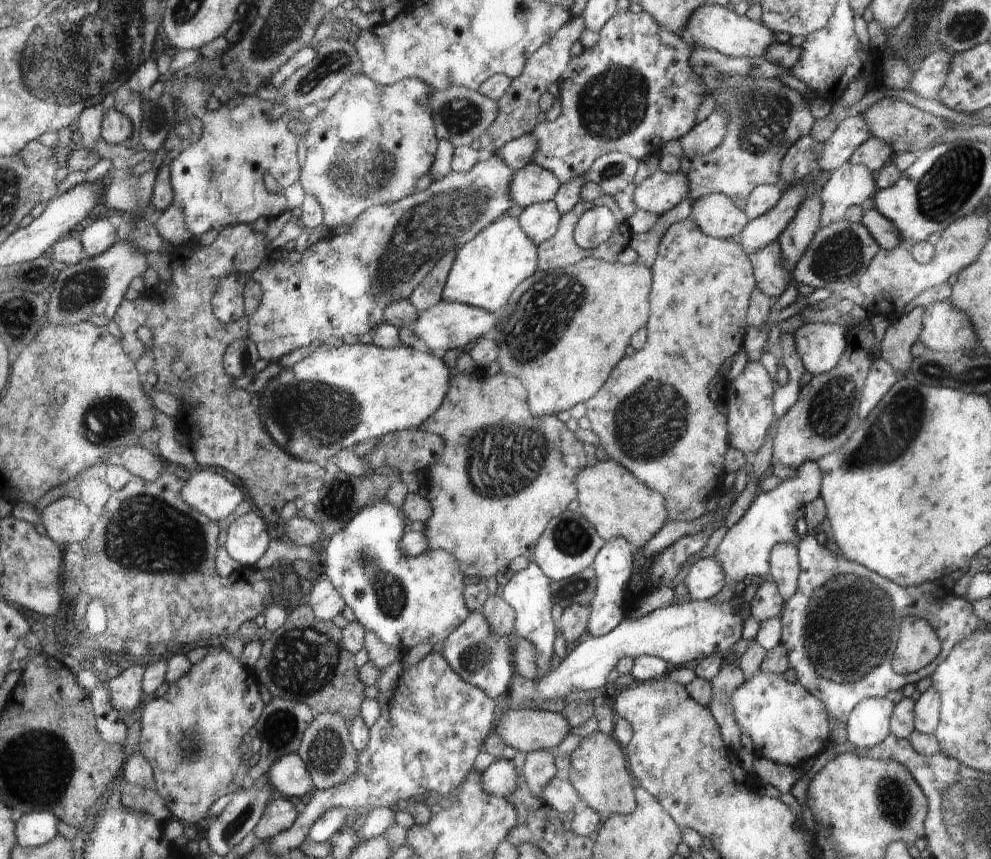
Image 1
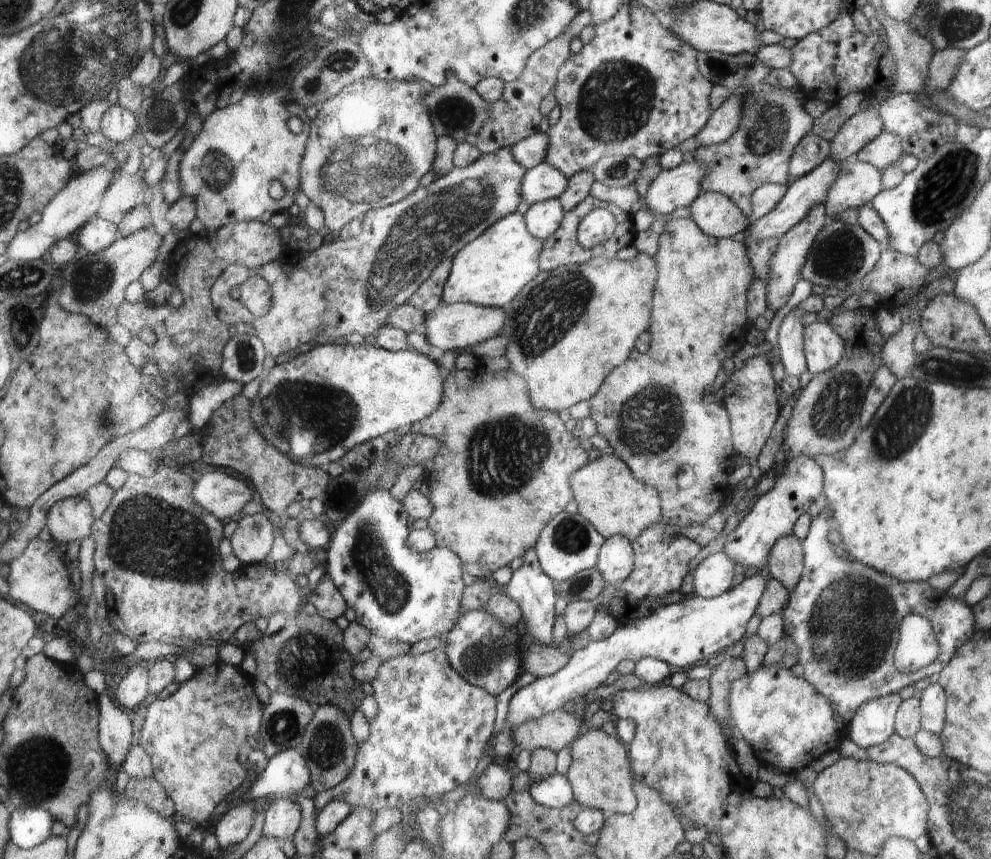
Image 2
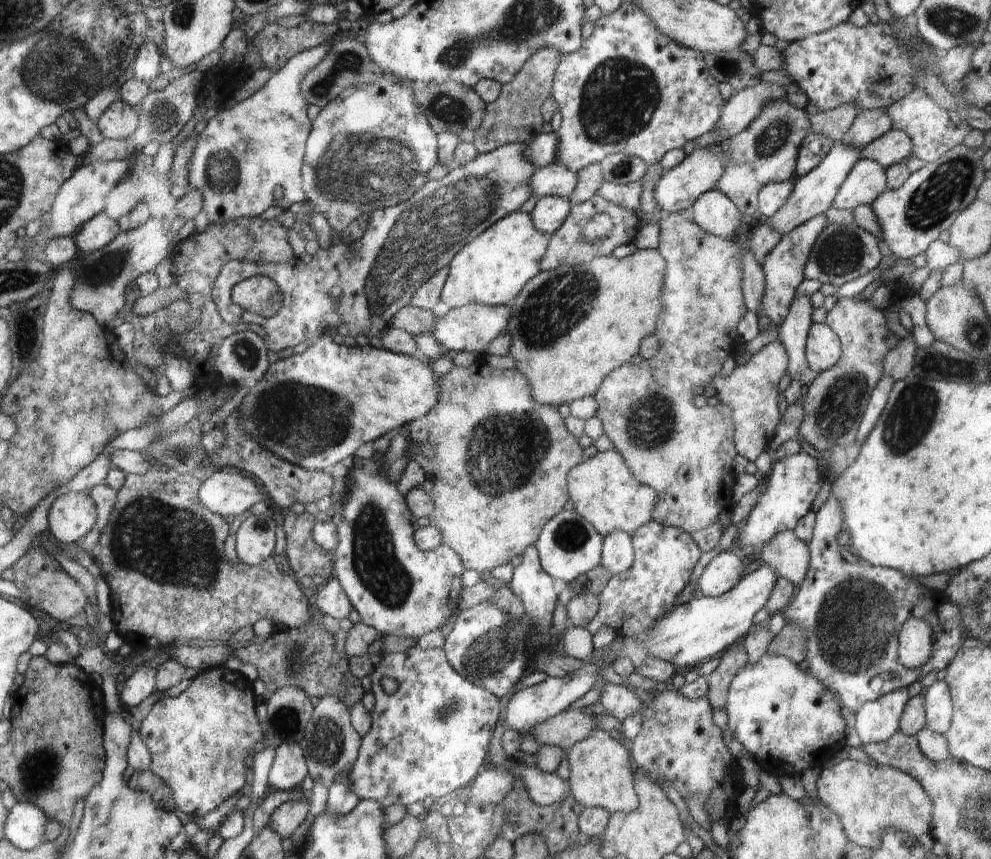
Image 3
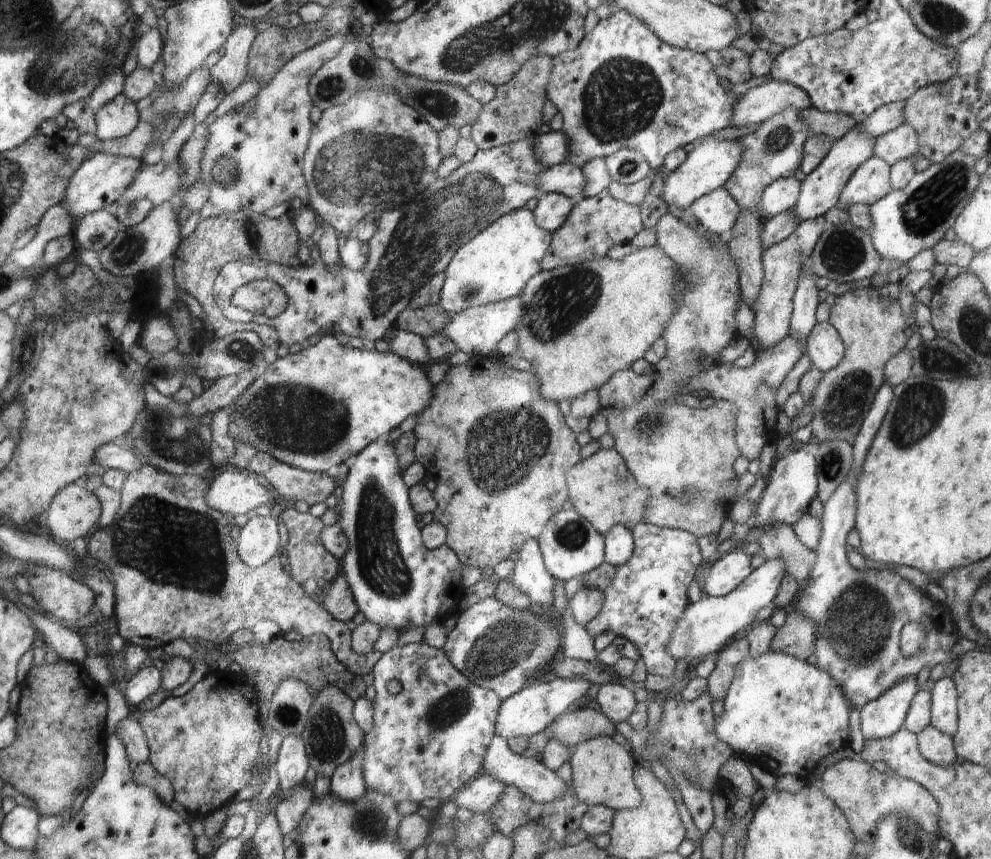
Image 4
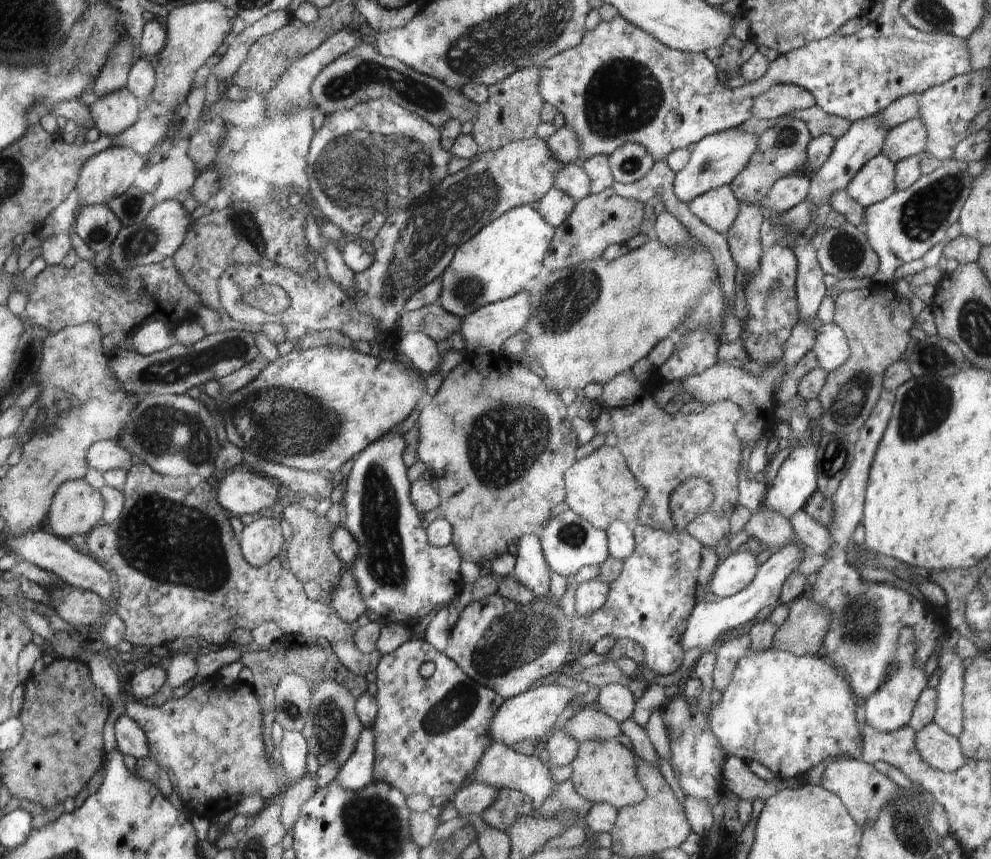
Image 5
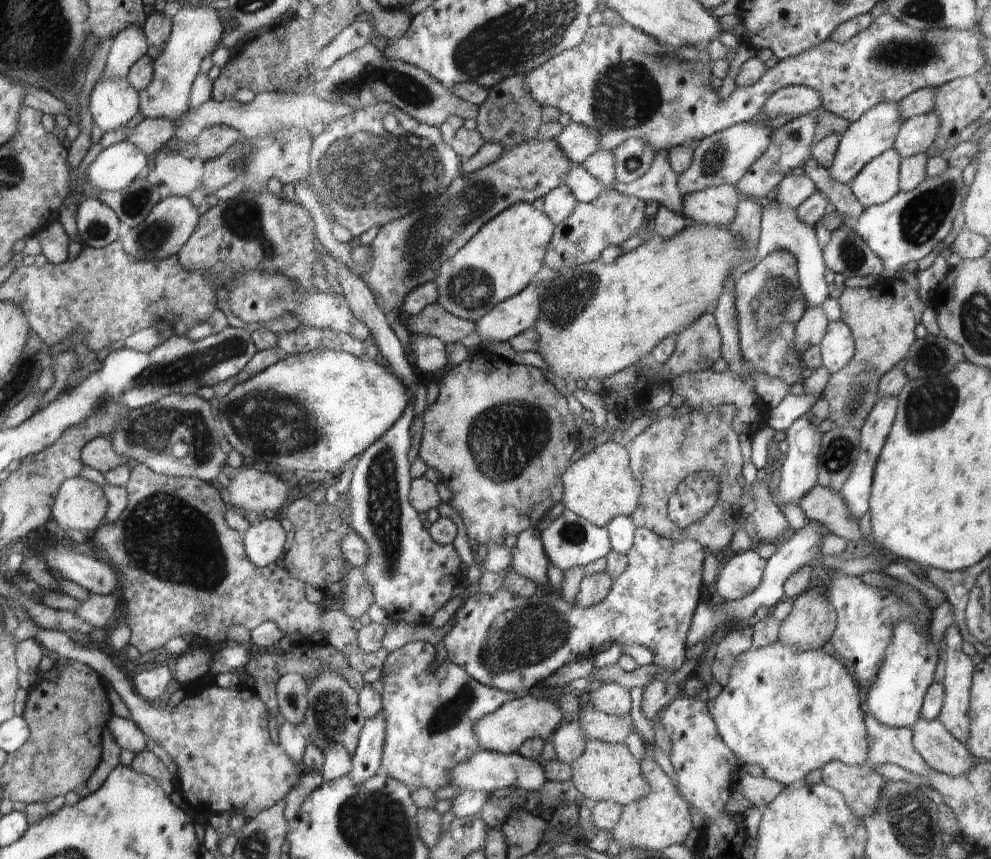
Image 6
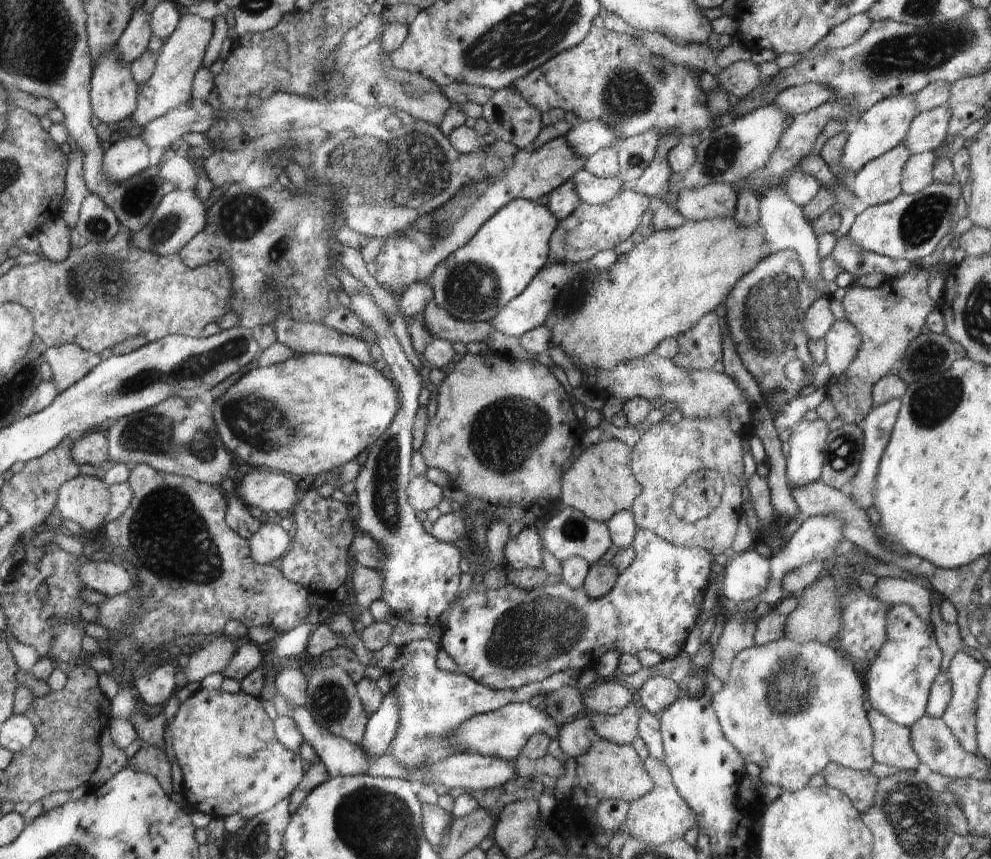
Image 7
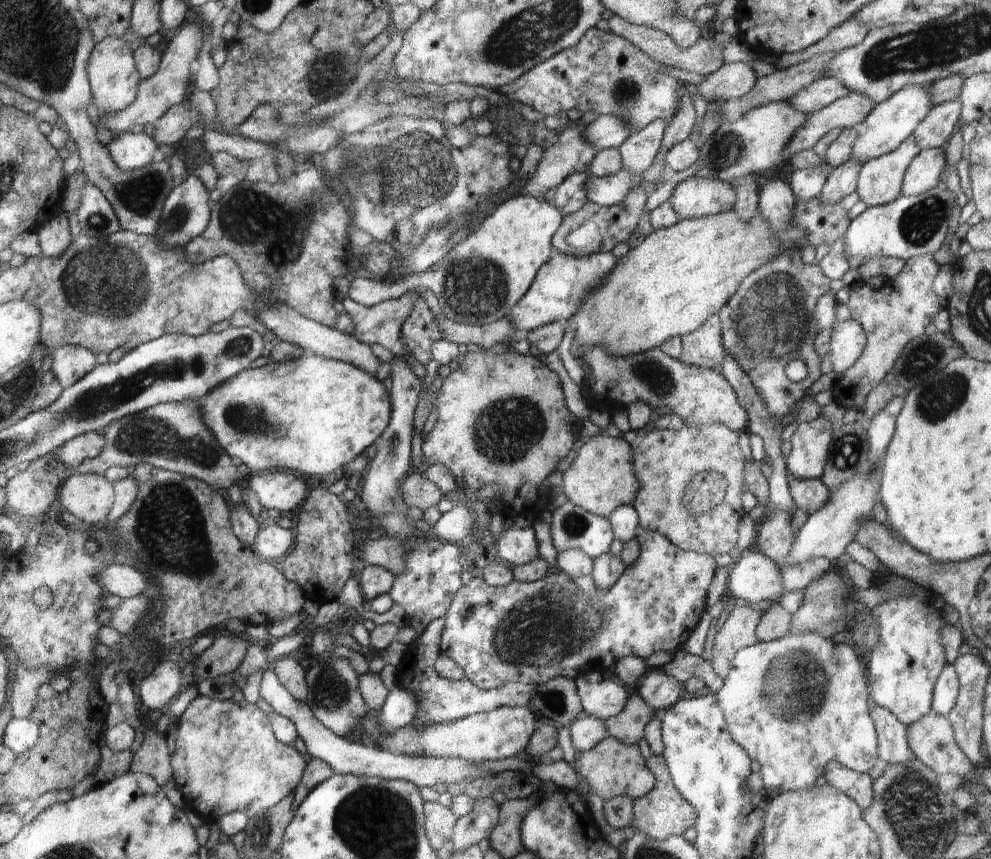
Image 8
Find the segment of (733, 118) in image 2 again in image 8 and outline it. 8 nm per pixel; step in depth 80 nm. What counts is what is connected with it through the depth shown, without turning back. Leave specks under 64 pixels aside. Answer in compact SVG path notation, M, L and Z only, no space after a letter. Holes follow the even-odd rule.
M826 76L795 93L790 100L790 104L805 115L808 115L826 108L835 100L848 95L849 92L838 79Z

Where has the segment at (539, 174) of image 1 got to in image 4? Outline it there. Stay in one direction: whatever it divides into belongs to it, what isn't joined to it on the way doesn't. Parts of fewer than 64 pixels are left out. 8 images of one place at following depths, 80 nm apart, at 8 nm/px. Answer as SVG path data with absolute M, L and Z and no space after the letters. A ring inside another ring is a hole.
M566 161L548 167L539 183L544 193L560 193L576 201L585 187L585 176L582 168Z

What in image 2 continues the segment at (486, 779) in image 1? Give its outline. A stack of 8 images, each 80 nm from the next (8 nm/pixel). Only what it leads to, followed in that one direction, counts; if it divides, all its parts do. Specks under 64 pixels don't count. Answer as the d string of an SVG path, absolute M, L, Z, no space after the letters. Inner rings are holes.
M492 762L477 778L481 793L490 800L502 801L511 794L515 774Z

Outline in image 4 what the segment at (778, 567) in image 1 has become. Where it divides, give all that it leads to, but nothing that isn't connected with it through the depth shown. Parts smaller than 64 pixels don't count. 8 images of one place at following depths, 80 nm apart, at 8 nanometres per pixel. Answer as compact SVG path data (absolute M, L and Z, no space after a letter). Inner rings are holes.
M764 523L758 530L755 525L735 524L731 539L746 542L753 538L761 546L767 559L781 558L790 573L801 585L809 578L817 559L815 550L806 548L788 523Z

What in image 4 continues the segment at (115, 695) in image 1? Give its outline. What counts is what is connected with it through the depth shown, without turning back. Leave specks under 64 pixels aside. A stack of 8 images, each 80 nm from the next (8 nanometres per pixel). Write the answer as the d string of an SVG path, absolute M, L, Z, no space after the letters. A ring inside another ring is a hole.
M148 662L135 672L136 674L126 684L125 699L128 705L133 707L135 704L140 704L160 688L160 680L163 680L160 678L160 671L158 663Z

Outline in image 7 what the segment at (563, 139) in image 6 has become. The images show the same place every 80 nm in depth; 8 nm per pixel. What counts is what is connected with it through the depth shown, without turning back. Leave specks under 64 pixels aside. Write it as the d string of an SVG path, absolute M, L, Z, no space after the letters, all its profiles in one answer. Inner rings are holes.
M578 121L564 137L567 143L585 160L606 147L617 147L617 132L604 121Z

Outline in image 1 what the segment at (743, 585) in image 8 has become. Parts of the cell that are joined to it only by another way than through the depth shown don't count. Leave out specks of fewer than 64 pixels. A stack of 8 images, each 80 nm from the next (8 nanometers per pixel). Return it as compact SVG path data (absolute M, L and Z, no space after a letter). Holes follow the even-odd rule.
M714 556L705 557L699 559L688 570L684 583L688 587L690 599L708 600L724 588L727 584L727 576L723 564L718 559Z

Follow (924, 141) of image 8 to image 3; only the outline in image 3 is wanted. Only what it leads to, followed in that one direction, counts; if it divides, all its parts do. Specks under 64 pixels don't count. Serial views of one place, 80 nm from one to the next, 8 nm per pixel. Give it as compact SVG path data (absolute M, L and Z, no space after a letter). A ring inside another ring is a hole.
M892 128L869 142L861 153L862 158L878 161L884 168L896 163L905 163L910 158L913 144L902 129Z

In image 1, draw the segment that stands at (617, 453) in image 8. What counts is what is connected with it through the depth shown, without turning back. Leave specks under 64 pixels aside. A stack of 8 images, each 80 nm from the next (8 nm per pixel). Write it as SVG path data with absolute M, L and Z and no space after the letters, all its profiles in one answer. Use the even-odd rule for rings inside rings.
M610 458L598 461L594 466L580 471L575 484L579 491L579 512L587 517L587 521L605 541L621 536L640 549L667 522L666 498L639 483L630 470L618 461Z

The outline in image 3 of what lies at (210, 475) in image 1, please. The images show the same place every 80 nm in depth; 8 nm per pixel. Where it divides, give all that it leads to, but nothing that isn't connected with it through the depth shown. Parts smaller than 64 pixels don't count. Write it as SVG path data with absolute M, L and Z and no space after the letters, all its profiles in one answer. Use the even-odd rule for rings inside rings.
M219 469L204 481L199 499L213 513L234 518L248 514L250 508L266 500L266 496L258 481L250 475L238 470L225 472Z

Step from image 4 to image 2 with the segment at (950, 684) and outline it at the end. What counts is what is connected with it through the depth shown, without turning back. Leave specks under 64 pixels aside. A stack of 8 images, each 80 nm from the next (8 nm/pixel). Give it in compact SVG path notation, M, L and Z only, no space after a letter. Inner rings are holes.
M930 684L918 693L921 710L921 728L940 734L946 720L946 694L940 684Z

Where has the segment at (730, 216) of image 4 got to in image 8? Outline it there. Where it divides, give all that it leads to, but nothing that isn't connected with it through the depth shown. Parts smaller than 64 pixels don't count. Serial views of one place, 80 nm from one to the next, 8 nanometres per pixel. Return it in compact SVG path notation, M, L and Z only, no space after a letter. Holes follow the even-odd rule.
M694 175L675 185L668 200L684 220L728 212L734 208L736 198L730 182Z

